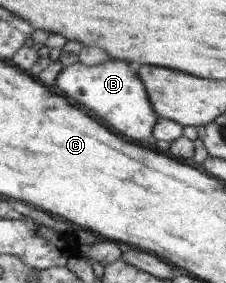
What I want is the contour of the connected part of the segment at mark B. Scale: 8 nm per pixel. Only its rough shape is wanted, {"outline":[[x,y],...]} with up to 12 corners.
{"outline":[[127,61],[71,64],[61,95],[126,139],[154,137],[157,115]]}

